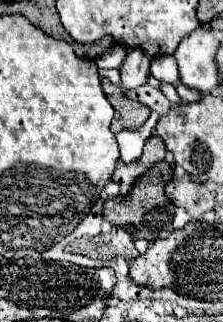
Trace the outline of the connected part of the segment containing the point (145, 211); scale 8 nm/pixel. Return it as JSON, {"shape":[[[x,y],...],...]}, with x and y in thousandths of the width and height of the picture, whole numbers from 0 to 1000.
{"shape":[[[740,500],[700,506],[619,553],[592,590],[547,615],[493,615],[466,627],[466,677],[538,708],[565,708],[601,739],[691,745],[771,720],[780,634],[744,615],[740,578],[780,547],[785,509]]]}

